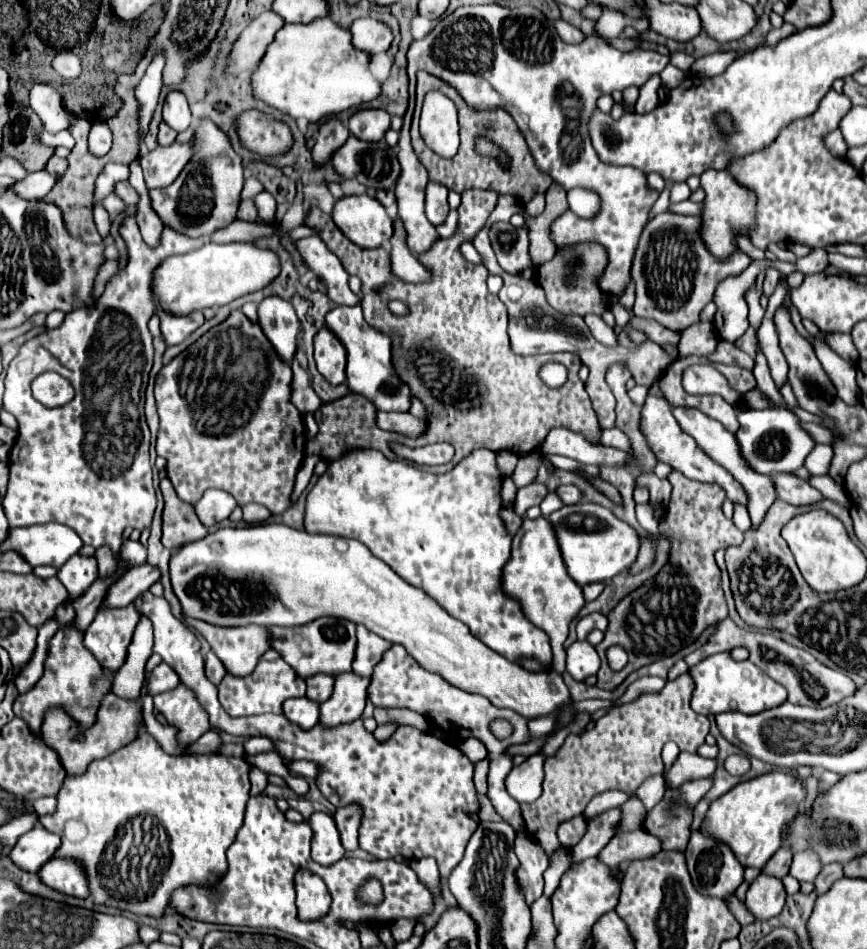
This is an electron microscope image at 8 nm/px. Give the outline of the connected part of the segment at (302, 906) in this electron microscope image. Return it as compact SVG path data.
M300 871L296 875L296 907L298 915L304 921L320 919L320 915L328 913L330 895L324 881L310 871Z

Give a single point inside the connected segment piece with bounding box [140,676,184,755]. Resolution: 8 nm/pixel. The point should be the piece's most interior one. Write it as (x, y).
(165, 734)

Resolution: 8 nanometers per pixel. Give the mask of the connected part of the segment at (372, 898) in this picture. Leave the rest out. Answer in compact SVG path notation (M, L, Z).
M368 879L364 881L362 887L358 887L358 893L356 893L356 899L360 899L360 903L380 903L383 900L383 890L380 882L377 879Z

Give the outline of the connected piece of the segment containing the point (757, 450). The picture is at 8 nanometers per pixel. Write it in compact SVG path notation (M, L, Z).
M772 405L762 411L742 411L738 415L740 429L736 437L740 437L740 449L744 451L744 457L756 471L764 475L776 475L782 471L796 471L804 465L804 459L814 449L816 441L812 435L802 427L800 419L782 405Z

